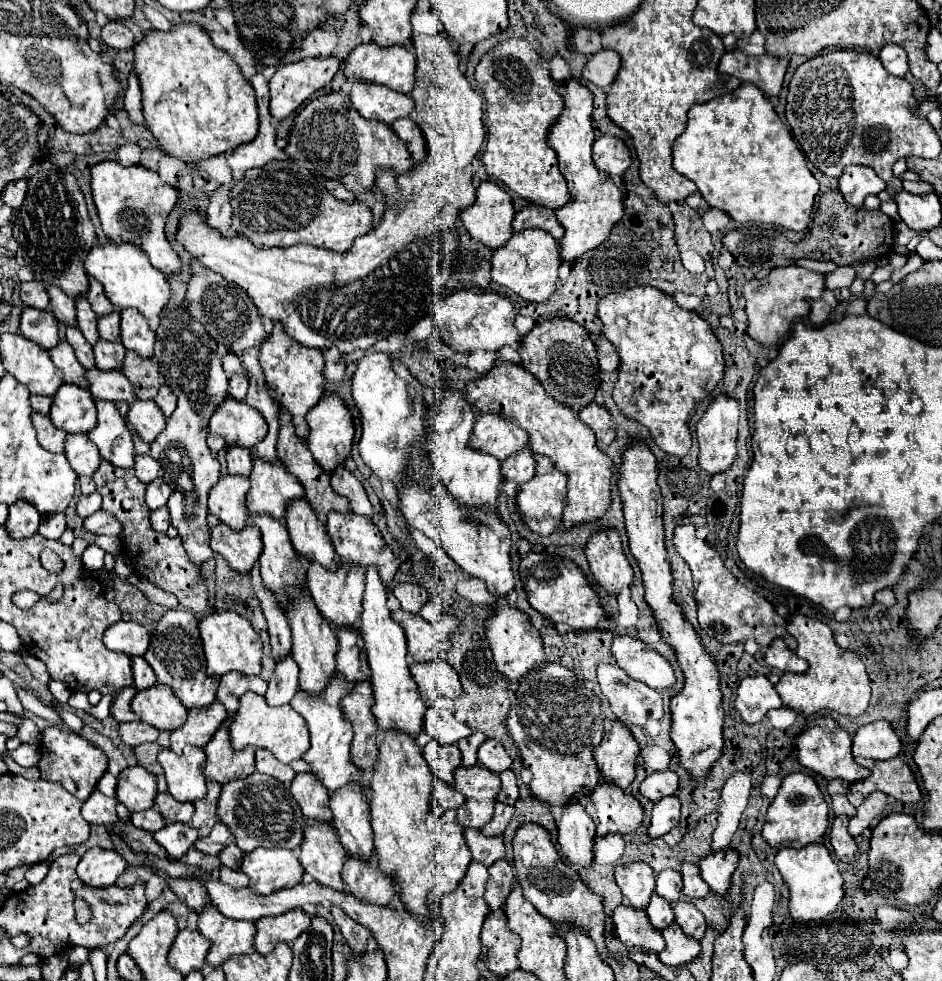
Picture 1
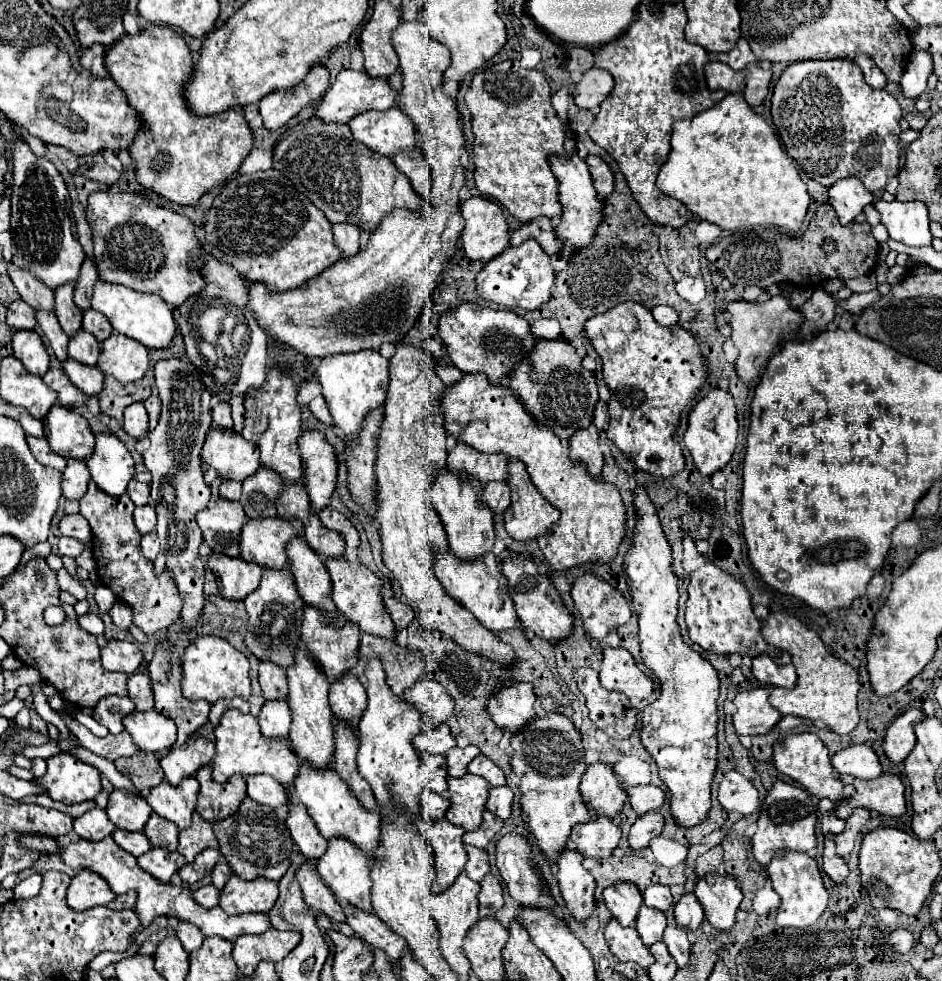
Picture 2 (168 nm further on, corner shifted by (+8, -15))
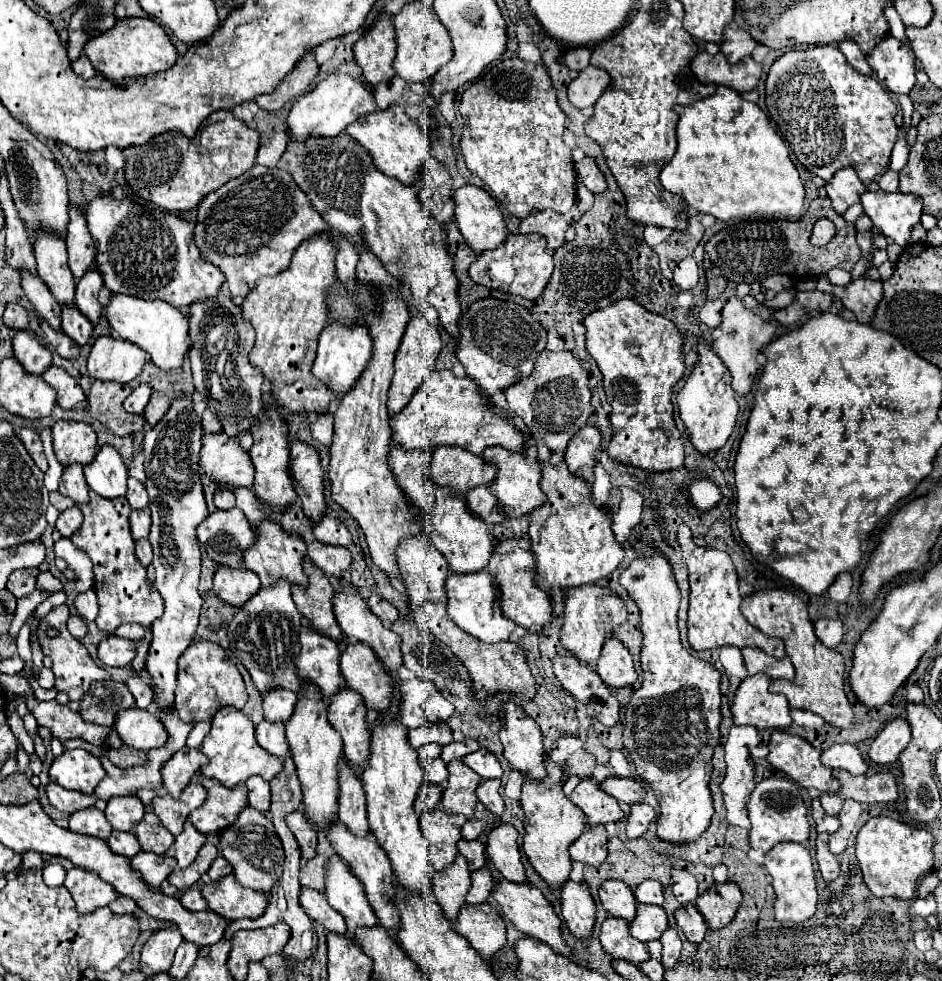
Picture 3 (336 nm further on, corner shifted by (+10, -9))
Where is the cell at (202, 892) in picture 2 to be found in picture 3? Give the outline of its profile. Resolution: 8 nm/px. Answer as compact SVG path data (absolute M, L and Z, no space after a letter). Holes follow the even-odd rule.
M197 887L187 889L187 891L183 893L183 897L181 897L181 903L183 903L183 907L187 907L189 911L203 911L203 909L207 909L207 905L205 905L205 901L203 901L203 897L201 897L201 889L197 889Z

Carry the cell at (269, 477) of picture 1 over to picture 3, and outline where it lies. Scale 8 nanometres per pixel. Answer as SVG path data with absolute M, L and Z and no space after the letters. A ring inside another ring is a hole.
M261 521L257 525L255 543L249 549L245 549L245 553L243 553L243 563L247 569L251 569L253 573L259 575L263 587L273 585L281 577L305 587L307 577L301 567L303 557L305 557L305 541L301 541L301 537L293 537L291 533L285 533L285 529L281 529L281 525L275 521Z

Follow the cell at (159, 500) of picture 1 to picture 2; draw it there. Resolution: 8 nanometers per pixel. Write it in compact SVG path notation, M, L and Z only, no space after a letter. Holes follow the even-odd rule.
M153 505L135 509L135 525L137 525L137 531L141 535L155 531L155 523L157 523L157 519L155 519L155 507Z

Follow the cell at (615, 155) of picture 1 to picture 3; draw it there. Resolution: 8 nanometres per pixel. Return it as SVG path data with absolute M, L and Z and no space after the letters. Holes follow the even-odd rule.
M583 157L575 167L577 167L577 173L579 173L583 185L585 185L589 191L593 191L593 193L603 193L603 191L607 189L605 177L603 177L603 173L599 171L599 167L597 167L597 163L595 163L593 157Z

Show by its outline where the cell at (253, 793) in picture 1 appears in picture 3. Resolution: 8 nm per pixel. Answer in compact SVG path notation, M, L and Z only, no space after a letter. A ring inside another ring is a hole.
M245 807L239 813L237 821L231 827L217 833L217 837L219 837L219 849L233 867L235 879L249 889L259 889L269 893L269 889L281 877L283 871L283 845L273 829L271 819L253 807Z

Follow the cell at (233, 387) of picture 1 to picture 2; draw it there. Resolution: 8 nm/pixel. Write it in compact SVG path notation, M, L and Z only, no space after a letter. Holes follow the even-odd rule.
M217 403L211 411L213 417L213 427L221 427L221 429L231 429L233 419L231 419L231 407L227 403Z

